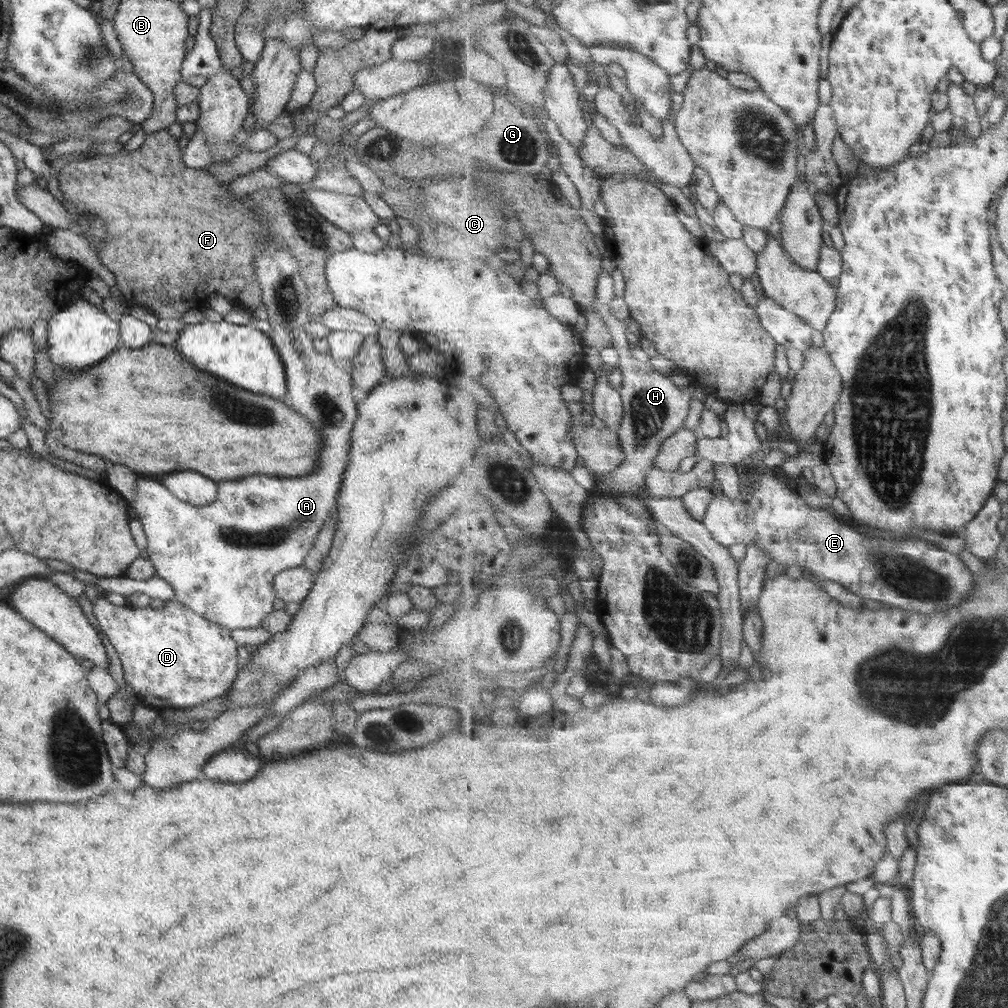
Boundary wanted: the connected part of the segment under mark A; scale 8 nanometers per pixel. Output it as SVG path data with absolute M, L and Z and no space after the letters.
M269 237L259 239L257 244L257 250L252 256L252 269L254 277L256 278L257 286L260 290L260 297L262 305L265 308L267 314L266 322L270 332L267 334L270 338L271 344L277 351L283 368L285 371L286 378L286 396L285 401L289 408L292 408L297 414L300 414L308 423L312 426L319 437L321 437L321 452L319 452L319 458L317 458L317 464L315 464L315 470L309 472L307 476L297 476L297 478L269 478L269 476L247 476L247 478L240 478L236 481L224 480L217 481L216 483L216 498L213 500L211 505L203 507L195 507L191 504L185 504L181 500L177 500L169 494L170 492L161 484L153 481L146 476L137 476L136 478L136 493L135 501L128 504L128 508L133 508L135 515L137 515L138 521L141 523L142 531L146 538L146 553L149 562L153 565L155 570L155 576L161 578L164 582L167 582L173 589L174 598L177 602L184 605L185 608L192 610L199 614L199 616L205 617L205 620L209 622L220 624L229 630L239 630L246 628L257 628L260 626L261 619L269 612L273 611L273 600L275 600L274 590L272 582L275 576L283 570L289 568L295 568L300 566L303 560L306 559L309 552L314 548L314 540L317 533L321 530L321 527L327 522L329 514L336 511L336 499L339 492L340 482L342 479L345 467L347 467L347 452L349 451L349 440L350 432L353 421L356 419L356 405L351 399L351 378L344 364L336 362L327 353L319 353L315 350L312 343L312 337L305 331L305 327L309 321L309 305L308 305L308 290L306 288L305 281L300 275L300 268L298 262L294 259L293 254L287 250L287 248L281 248L279 244Z

